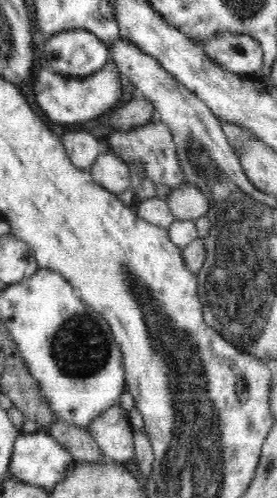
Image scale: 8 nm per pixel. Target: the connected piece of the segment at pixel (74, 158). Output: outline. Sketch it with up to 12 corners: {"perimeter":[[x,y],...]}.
{"perimeter":[[69,129],[60,137],[68,159],[79,170],[90,171],[103,139],[84,130]]}

